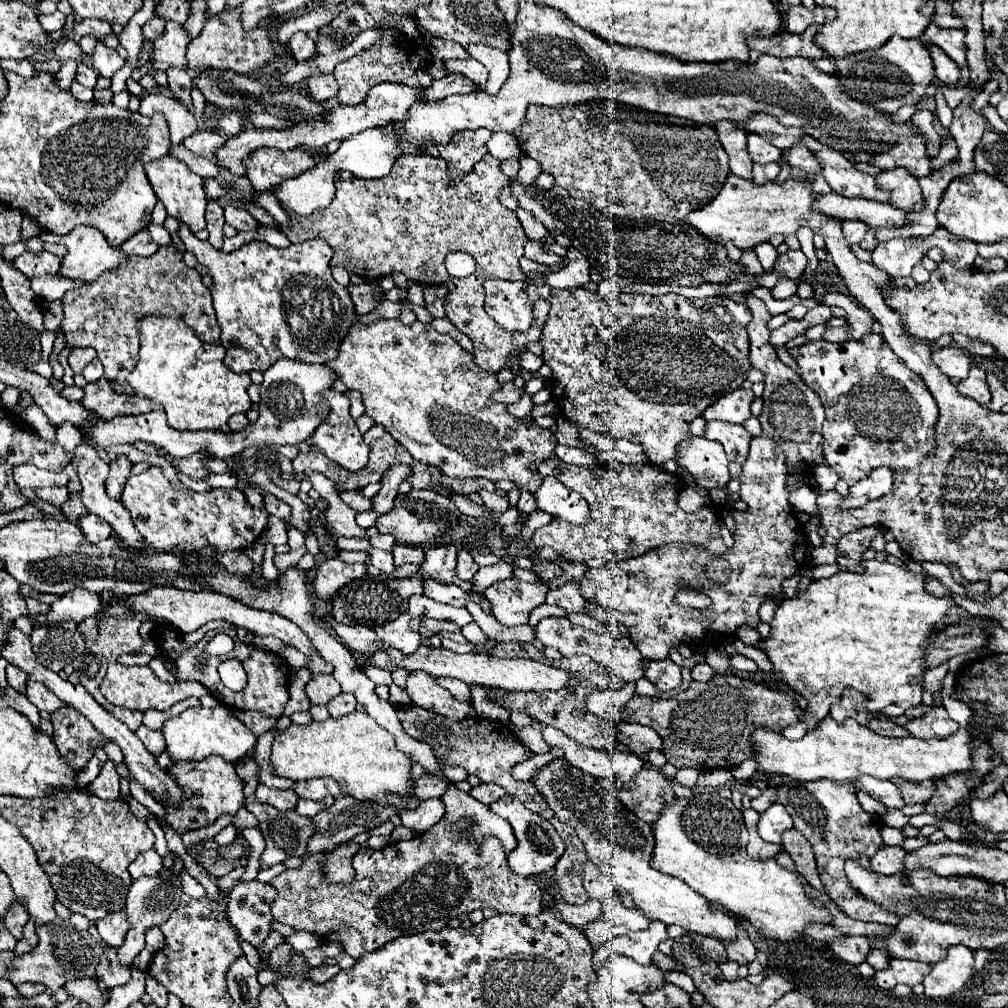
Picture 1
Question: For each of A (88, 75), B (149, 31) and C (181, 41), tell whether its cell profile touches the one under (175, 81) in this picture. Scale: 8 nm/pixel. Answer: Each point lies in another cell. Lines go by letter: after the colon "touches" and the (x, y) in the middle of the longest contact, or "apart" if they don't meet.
A: apart
B: apart
C: touches (176, 67)

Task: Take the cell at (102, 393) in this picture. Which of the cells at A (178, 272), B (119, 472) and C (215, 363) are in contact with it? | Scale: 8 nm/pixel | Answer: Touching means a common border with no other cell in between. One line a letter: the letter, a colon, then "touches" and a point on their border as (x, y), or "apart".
A: touches (114, 390)
B: apart
C: touches (151, 399)

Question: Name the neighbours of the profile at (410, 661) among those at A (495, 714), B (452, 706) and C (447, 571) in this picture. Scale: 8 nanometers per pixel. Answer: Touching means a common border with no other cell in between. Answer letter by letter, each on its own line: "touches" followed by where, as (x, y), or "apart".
A: touches (479, 683)
B: touches (425, 671)
C: apart

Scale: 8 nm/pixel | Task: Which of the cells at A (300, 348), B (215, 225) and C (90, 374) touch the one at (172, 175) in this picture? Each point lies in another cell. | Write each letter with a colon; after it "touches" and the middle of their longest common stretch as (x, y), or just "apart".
A: touches (188, 227)
B: touches (204, 214)
C: apart

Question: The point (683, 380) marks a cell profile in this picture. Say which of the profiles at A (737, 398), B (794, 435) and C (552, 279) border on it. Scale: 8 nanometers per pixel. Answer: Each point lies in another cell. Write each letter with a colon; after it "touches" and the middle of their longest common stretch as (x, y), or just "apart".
A: touches (719, 398)
B: touches (747, 334)
C: touches (561, 289)

